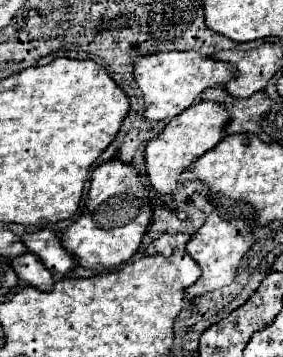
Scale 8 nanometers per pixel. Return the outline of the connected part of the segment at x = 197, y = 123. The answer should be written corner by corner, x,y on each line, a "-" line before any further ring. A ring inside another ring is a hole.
197,102
189,106
185,112
175,116
167,128
147,144
145,152
145,164
147,164
147,174
153,184
153,188
159,194
171,194
179,182
179,174
199,156
215,148
221,138
225,136
225,126
229,124
231,114
225,110
225,106
217,102

